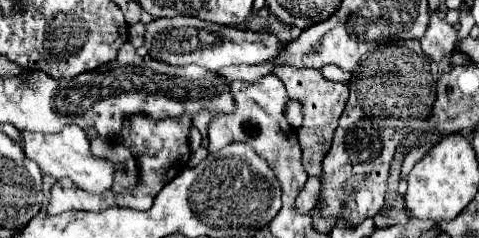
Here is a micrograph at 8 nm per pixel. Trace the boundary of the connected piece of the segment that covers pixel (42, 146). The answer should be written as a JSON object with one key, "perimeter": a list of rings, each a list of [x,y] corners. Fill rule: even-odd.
{"perimeter":[[[69,125],[59,135],[45,135],[45,133],[31,133],[23,131],[23,151],[29,159],[33,159],[39,169],[55,179],[71,179],[79,189],[91,191],[91,193],[103,193],[111,189],[113,177],[117,171],[121,171],[117,165],[113,165],[107,159],[95,157],[89,147],[89,139],[81,127]]]}

